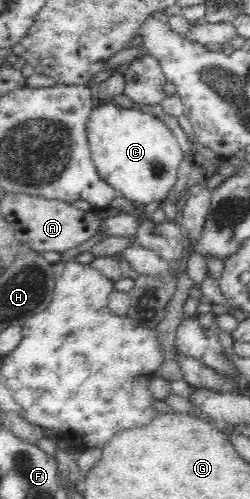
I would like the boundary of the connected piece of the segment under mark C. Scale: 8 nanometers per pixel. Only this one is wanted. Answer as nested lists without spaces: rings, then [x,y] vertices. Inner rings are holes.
[[[114,103],[96,106],[87,122],[87,135],[99,178],[118,195],[138,206],[157,202],[162,207],[170,199],[184,153],[171,129],[157,116],[141,109],[119,108]]]

